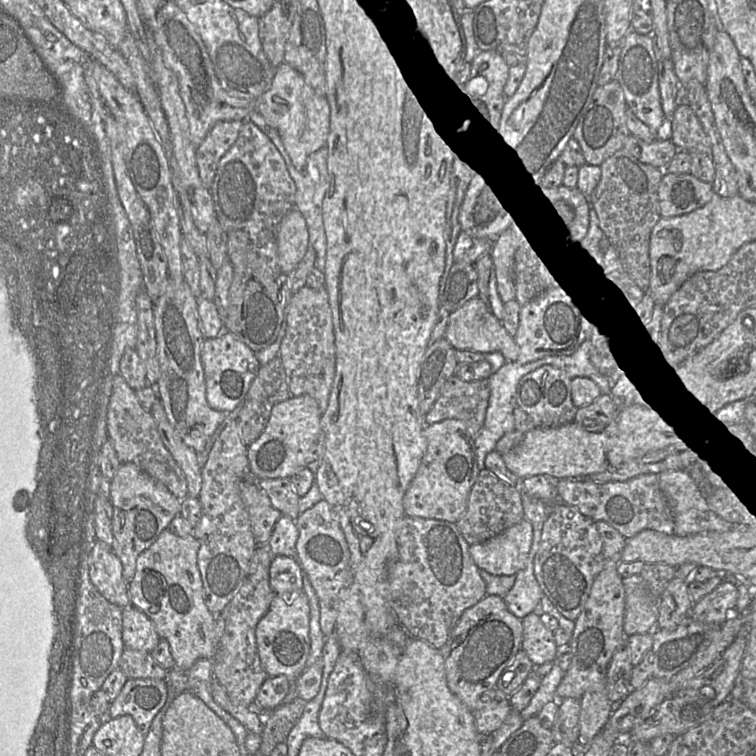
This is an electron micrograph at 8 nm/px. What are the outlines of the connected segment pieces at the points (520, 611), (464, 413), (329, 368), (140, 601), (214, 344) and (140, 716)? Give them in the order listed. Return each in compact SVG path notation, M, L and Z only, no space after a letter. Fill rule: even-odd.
M538 548L530 549L525 567L516 573L516 580L503 600L508 610L520 619L536 611L544 596L534 575L534 557Z
M453 375L444 383L433 407L425 415L425 421L427 424L433 424L449 418L459 419L465 423L474 440L484 424L489 397L488 379L465 381L457 375Z
M307 285L296 291L285 308L285 321L287 328L285 336L282 339L279 356L286 373L286 381L292 396L308 394L313 397L323 414L328 406L331 387L335 377L336 354L334 342L334 329L332 320L332 311L329 304L328 292L325 287L311 288Z
M168 528L163 530L156 541L138 556L135 574L129 583L131 604L152 620L160 638L166 639L170 645L175 667L183 671L189 670L198 659L212 659L217 650L216 615L204 601L204 587L197 562L199 547L200 543L193 534L179 536Z
M226 330L217 337L204 340L201 362L204 369L207 402L211 408L225 413L233 411L244 401L251 382L261 366L255 352Z
M130 678L111 702L106 717L133 717L138 729L146 736L156 714L167 699L167 684L162 679Z

